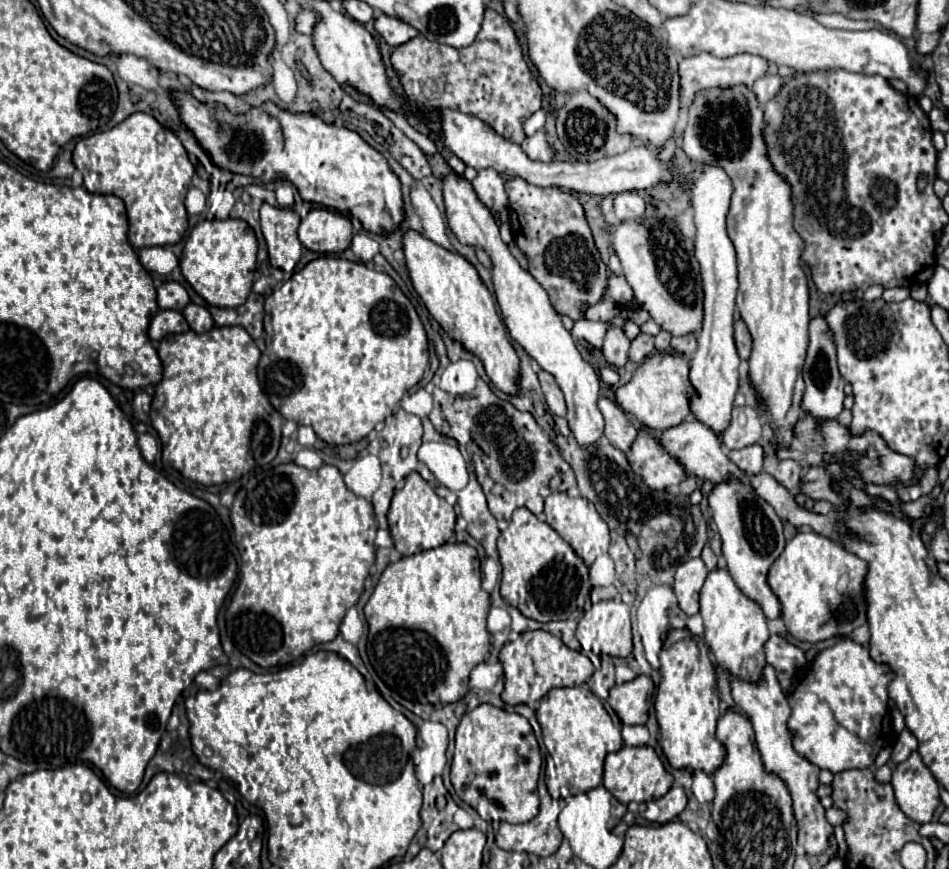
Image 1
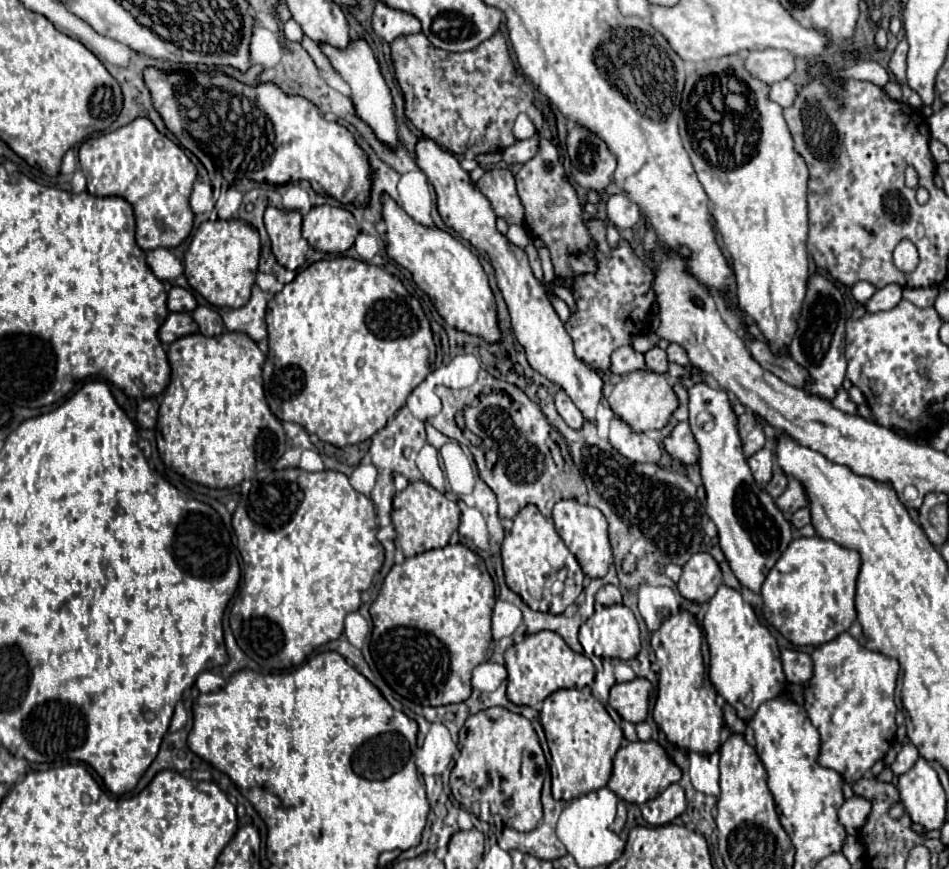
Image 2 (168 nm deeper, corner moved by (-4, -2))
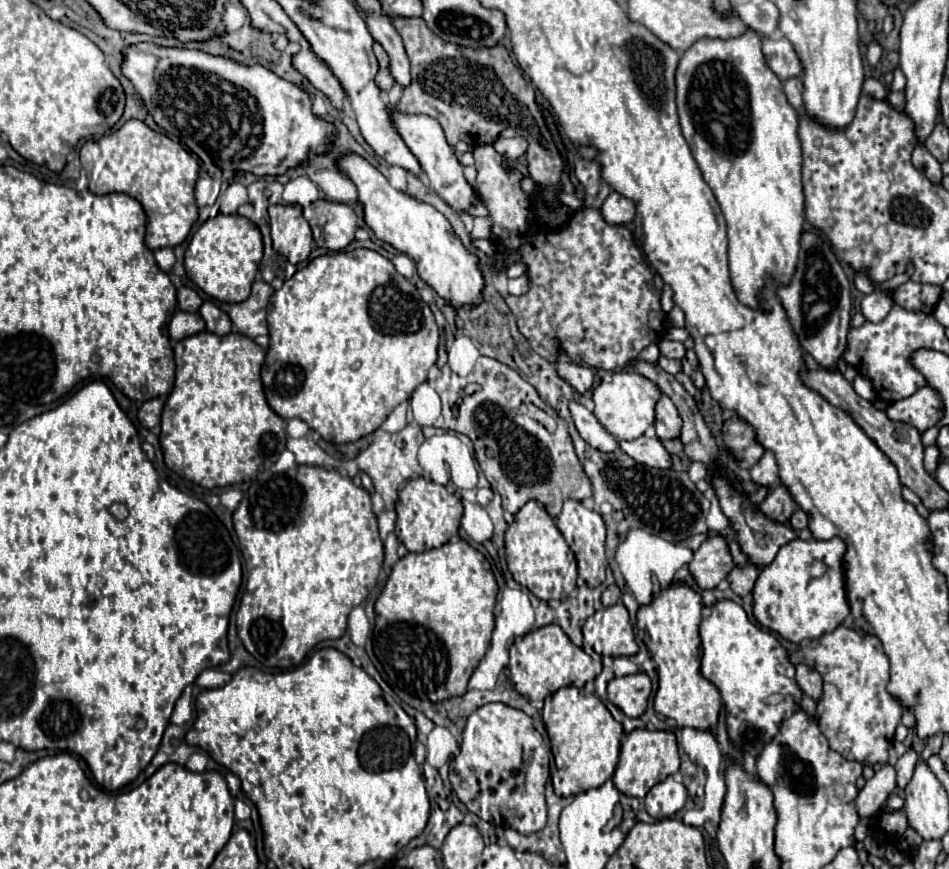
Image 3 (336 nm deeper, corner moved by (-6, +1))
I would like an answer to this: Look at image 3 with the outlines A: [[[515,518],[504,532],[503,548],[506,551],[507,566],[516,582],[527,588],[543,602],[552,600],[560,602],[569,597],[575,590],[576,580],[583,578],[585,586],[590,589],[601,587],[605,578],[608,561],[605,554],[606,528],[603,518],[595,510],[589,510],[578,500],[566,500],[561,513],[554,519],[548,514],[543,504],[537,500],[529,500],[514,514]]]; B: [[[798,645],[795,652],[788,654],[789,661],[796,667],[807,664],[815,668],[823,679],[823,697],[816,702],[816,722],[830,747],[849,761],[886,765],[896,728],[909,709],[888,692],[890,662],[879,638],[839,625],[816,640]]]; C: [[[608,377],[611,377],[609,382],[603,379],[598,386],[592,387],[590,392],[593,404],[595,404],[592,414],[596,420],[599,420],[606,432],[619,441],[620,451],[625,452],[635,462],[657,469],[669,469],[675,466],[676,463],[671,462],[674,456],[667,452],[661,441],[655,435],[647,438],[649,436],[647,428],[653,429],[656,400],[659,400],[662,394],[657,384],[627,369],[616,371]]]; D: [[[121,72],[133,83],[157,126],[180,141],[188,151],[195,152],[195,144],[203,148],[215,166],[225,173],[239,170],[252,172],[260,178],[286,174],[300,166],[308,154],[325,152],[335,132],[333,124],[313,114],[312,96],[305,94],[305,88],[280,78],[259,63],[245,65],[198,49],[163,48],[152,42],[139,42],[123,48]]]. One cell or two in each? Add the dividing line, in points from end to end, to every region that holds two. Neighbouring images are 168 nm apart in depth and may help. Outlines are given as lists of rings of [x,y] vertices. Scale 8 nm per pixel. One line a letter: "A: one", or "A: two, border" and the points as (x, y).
A: two, border (556, 519), (556, 528), (575, 558), (578, 575)
B: one
C: two, border (646, 434), (641, 434), (630, 440), (623, 439), (619, 441)
D: one

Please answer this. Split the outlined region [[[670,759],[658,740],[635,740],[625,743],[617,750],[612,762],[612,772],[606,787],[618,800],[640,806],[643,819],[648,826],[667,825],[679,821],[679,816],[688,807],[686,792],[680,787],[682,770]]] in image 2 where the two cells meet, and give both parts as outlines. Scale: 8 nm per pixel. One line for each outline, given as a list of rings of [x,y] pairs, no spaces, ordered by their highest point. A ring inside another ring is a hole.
[[[635,740],[625,743],[617,750],[612,762],[612,772],[606,787],[611,789],[618,800],[626,804],[642,805],[656,799],[669,785],[679,783],[682,770],[670,759],[658,740]]]
[[[673,783],[656,799],[640,805],[640,811],[648,826],[667,825],[679,821],[688,807],[687,802],[686,792],[679,783]]]

